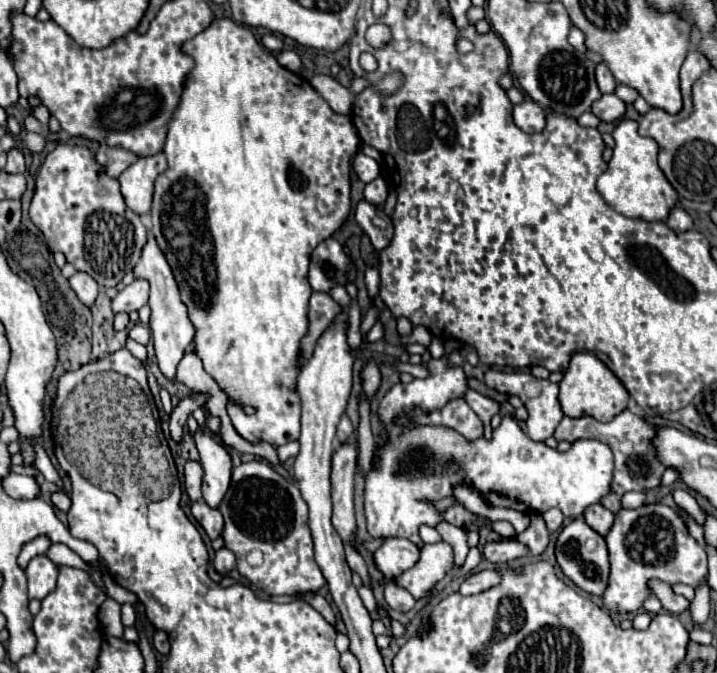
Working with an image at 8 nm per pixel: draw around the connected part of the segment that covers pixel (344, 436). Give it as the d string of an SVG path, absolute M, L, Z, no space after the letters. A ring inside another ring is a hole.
M344 414L344 416L342 416L342 420L340 420L340 424L338 424L336 438L338 438L338 442L340 442L340 444L344 444L344 442L348 442L348 440L352 438L352 434L354 434L354 426L352 426L350 418Z

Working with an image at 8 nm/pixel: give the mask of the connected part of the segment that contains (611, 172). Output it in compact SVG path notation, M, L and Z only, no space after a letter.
M622 118L614 132L614 154L608 162L608 170L598 178L598 192L604 202L616 212L630 218L648 218L648 220L666 220L668 212L676 204L676 190L672 190L670 182L664 178L656 156L658 146L652 138L644 138L638 134L638 122L630 118Z

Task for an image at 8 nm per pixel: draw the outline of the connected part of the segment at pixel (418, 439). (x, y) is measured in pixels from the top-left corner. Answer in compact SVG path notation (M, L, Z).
M458 340L444 342L444 356L428 362L428 376L424 380L414 378L410 384L394 384L378 404L378 418L384 426L386 442L374 448L372 468L366 474L364 488L366 520L372 538L400 536L416 542L422 524L436 526L442 520L460 528L470 528L472 522L478 528L488 526L488 518L472 514L460 502L444 512L434 508L436 500L452 498L456 486L476 488L488 506L504 506L534 514L560 508L562 514L570 518L582 516L588 506L598 504L610 492L614 456L612 450L598 440L576 440L568 452L558 452L544 442L532 442L518 426L518 420L510 416L492 430L490 440L482 436L472 442L444 426L398 426L398 418L404 412L420 408L428 414L464 396L464 388L468 388L466 374L460 366L448 362L448 356L460 346Z

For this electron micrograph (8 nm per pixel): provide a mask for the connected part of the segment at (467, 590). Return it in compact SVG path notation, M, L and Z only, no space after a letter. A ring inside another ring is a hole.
M482 570L482 572L472 574L470 578L466 578L458 592L462 596L472 596L472 594L480 594L480 592L496 586L498 582L500 582L500 574L496 570Z

